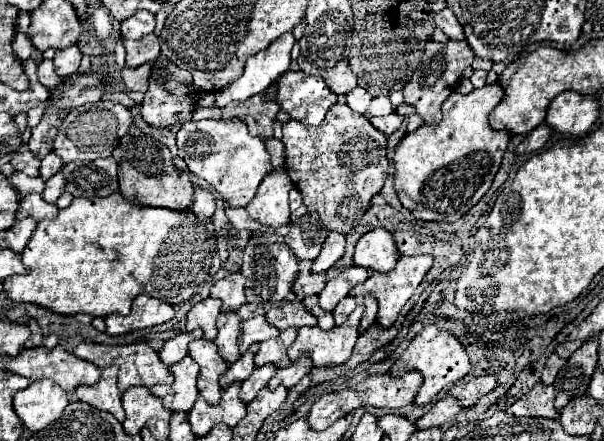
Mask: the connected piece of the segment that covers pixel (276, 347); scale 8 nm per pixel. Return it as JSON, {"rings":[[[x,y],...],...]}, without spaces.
{"rings":[[[287,328],[277,338],[261,342],[259,352],[255,354],[255,366],[275,364],[277,368],[287,368],[291,364],[291,360],[287,358],[287,348],[295,342],[295,336],[297,336],[297,330]]]}

